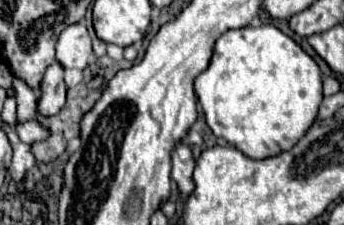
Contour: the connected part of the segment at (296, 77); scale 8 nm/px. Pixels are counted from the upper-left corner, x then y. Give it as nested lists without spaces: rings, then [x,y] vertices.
[[[273,24],[227,30],[215,44],[209,68],[197,76],[194,90],[213,134],[217,138],[225,138],[251,160],[265,160],[293,148],[311,128],[323,100],[321,70],[317,62]]]

